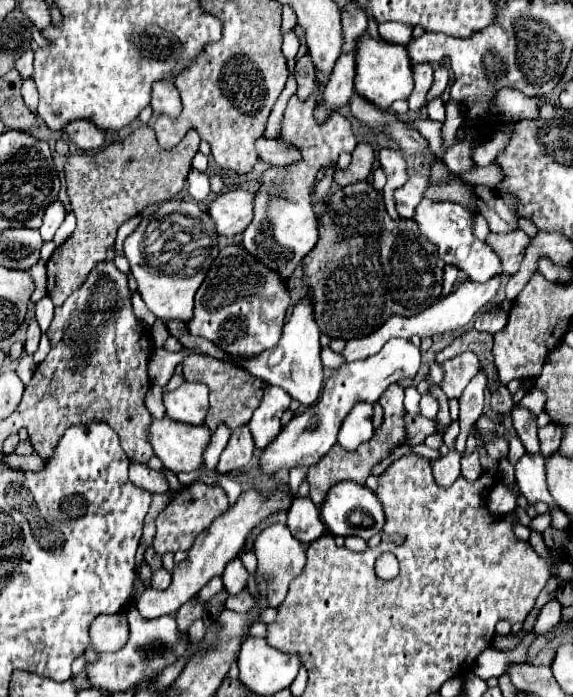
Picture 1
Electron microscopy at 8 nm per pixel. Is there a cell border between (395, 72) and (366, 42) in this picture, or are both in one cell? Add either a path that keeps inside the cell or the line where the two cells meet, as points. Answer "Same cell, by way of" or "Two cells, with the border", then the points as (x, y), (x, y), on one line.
Same cell, by way of (392, 75), (389, 65)

